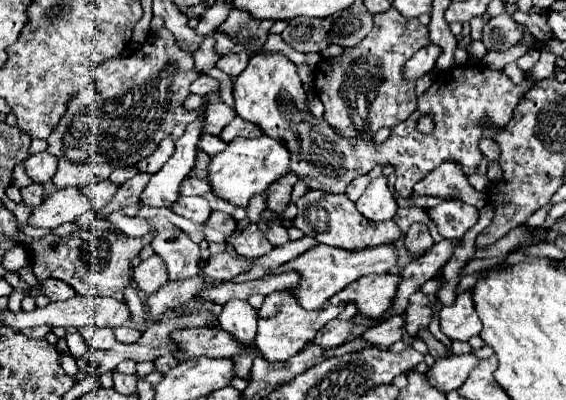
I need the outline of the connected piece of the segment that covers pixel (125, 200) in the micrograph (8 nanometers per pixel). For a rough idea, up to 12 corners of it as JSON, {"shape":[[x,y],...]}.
{"shape":[[136,173],[96,217],[136,205],[152,173]]}

